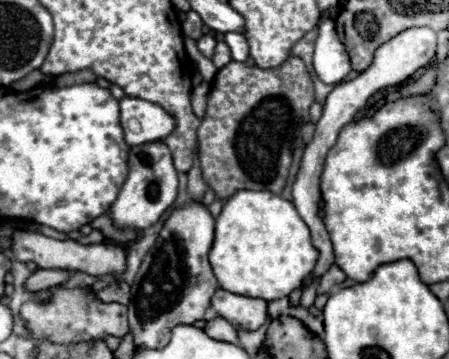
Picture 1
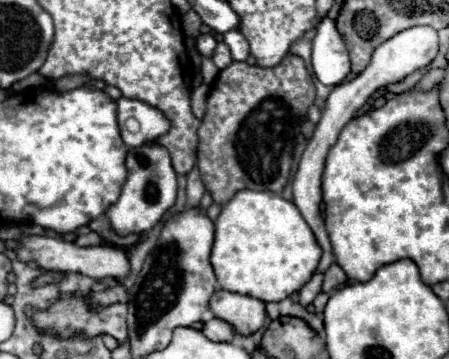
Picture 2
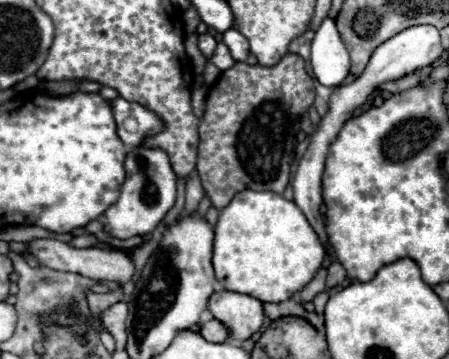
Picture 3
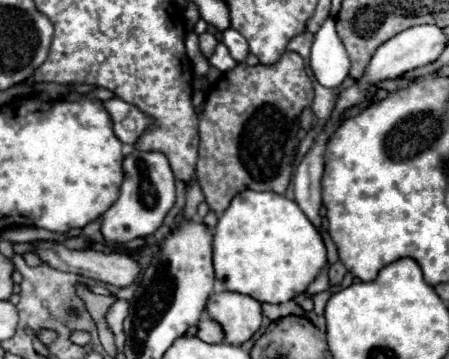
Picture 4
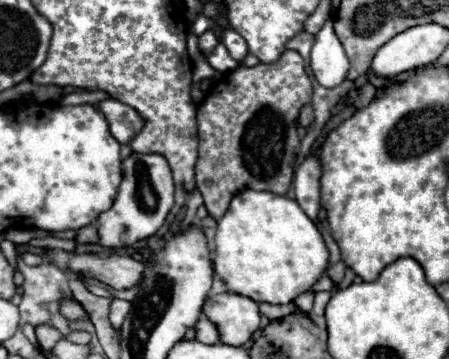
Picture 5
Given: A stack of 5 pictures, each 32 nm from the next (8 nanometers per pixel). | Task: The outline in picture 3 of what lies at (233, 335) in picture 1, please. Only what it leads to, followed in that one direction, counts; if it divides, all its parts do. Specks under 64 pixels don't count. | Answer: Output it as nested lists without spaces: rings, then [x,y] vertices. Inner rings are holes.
[[[208,320],[204,324],[200,324],[200,336],[208,342],[224,342],[228,338],[228,332],[224,328],[224,324],[220,324],[218,320]]]

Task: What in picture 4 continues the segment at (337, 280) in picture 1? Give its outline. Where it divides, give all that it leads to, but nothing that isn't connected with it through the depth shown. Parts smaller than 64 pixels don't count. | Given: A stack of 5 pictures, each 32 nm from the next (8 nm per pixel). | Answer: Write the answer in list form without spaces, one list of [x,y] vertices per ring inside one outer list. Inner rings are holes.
[[[336,262],[336,264],[330,264],[330,266],[328,266],[328,276],[330,276],[332,286],[338,286],[338,284],[342,282],[344,274],[346,274],[346,268],[344,268],[342,262]]]

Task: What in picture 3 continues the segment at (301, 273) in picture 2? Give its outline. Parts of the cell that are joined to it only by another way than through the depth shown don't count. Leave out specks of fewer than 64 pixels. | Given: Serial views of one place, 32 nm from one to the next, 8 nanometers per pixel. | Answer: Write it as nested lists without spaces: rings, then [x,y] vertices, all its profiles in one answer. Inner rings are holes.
[[[244,190],[238,192],[232,202],[220,212],[218,224],[214,226],[214,256],[212,264],[216,270],[218,282],[232,292],[248,294],[260,302],[284,302],[290,300],[296,292],[314,278],[322,268],[326,258],[326,248],[320,242],[314,228],[308,224],[300,208],[276,192],[256,192]]]

